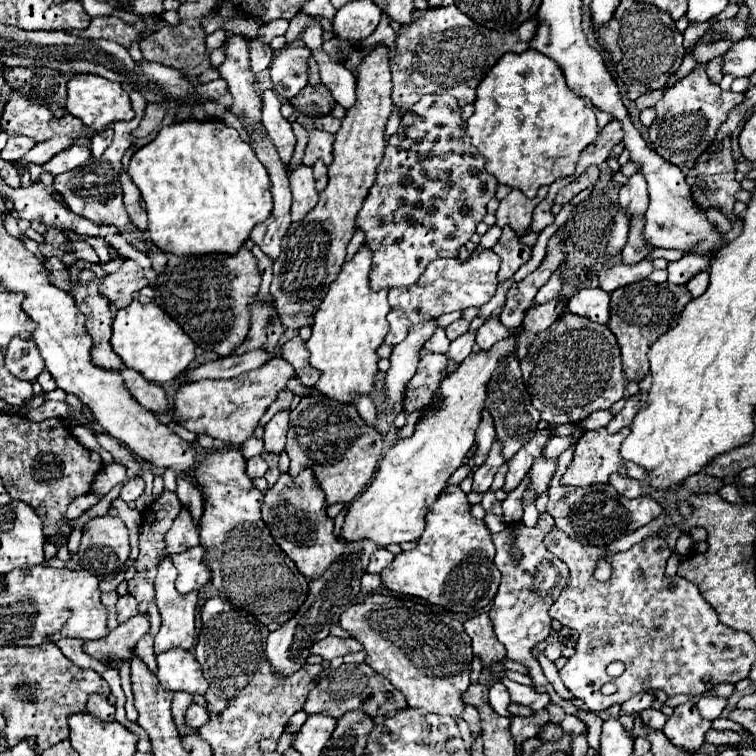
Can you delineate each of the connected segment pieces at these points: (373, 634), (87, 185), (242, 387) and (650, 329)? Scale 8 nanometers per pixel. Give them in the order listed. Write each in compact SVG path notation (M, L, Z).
M369 594L363 602L349 606L339 620L339 626L353 634L367 652L367 664L389 678L389 682L403 692L407 698L409 708L425 708L435 714L445 714L451 718L461 718L469 724L471 736L477 738L481 734L481 722L479 712L473 706L467 706L463 702L463 692L469 688L469 674L471 674L471 638L465 634L463 624L449 618L447 614L433 612L423 600L413 596L399 596L399 594Z
M131 92L131 104L133 110L137 112L135 118L131 122L117 122L113 126L115 130L115 140L111 142L111 146L103 152L103 162L91 160L79 168L75 168L73 172L65 172L61 176L55 176L55 188L63 194L69 210L73 210L75 214L93 220L93 222L101 222L101 224L113 224L119 230L125 230L125 226L131 224L129 214L123 206L123 190L121 190L121 182L119 182L119 172L121 172L121 158L125 154L125 150L131 146L131 132L139 126L141 122L141 114L143 108L147 106L145 98L139 92Z
M275 356L261 368L245 372L245 376L235 376L233 380L199 380L183 384L175 394L173 410L179 422L195 434L207 434L225 442L243 444L249 436L253 436L259 418L295 376L297 372L293 370L293 366L285 358Z
M641 280L629 286L623 286L611 294L611 318L607 326L617 336L623 360L623 372L629 382L641 382L649 374L649 362L645 354L651 344L665 334L681 316L685 304L691 300L687 286L677 284L653 284L651 280Z

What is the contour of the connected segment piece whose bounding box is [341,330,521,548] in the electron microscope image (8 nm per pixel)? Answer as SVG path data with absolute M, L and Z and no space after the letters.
M513 330L509 340L501 340L501 344L497 342L489 352L471 354L443 380L437 404L433 404L433 408L419 420L413 436L397 440L397 444L387 450L373 482L351 502L341 528L343 540L371 540L377 548L387 548L389 544L415 542L423 534L429 506L437 500L447 486L449 476L463 464L467 450L475 444L475 430L485 406L487 382L499 366L499 358L515 350L519 332L521 330Z

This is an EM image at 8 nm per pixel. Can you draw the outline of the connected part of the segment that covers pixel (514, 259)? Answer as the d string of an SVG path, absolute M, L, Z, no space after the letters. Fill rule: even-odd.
M509 226L503 228L503 234L493 252L501 258L501 270L497 274L499 282L509 280L519 270L519 266L523 266L531 258L531 248L521 244L521 238Z

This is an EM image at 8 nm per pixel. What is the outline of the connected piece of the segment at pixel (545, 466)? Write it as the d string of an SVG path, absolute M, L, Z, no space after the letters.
M539 456L533 462L533 468L529 472L529 484L527 484L527 488L535 494L535 498L539 498L543 492L547 492L549 482L551 482L555 470L557 470L557 460L555 458L549 460L545 456Z

